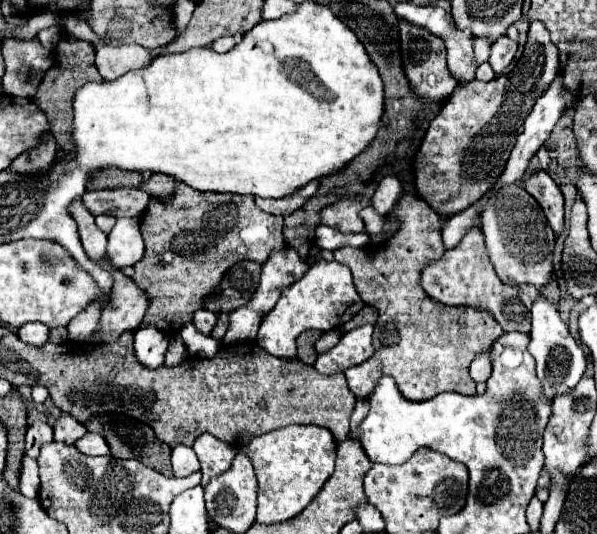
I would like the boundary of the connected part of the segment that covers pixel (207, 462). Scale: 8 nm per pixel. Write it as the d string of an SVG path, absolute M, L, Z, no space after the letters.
M208 433L198 437L192 449L202 465L202 487L206 487L212 477L224 473L236 455L230 445L226 445L224 441L216 441L216 437Z

